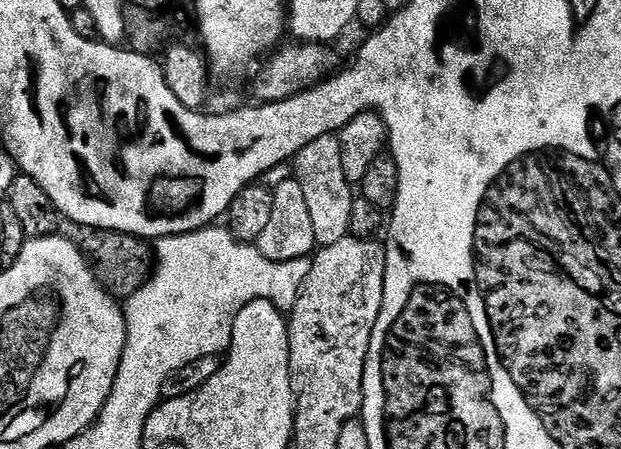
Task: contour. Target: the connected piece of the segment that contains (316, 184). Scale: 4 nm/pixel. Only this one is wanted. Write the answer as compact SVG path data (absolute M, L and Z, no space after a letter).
M339 135L314 138L314 142L310 142L296 155L294 167L294 178L302 186L302 194L306 194L310 218L314 221L314 238L317 245L325 248L334 246L334 242L349 239L354 188L348 183L346 170L342 170L342 146Z

